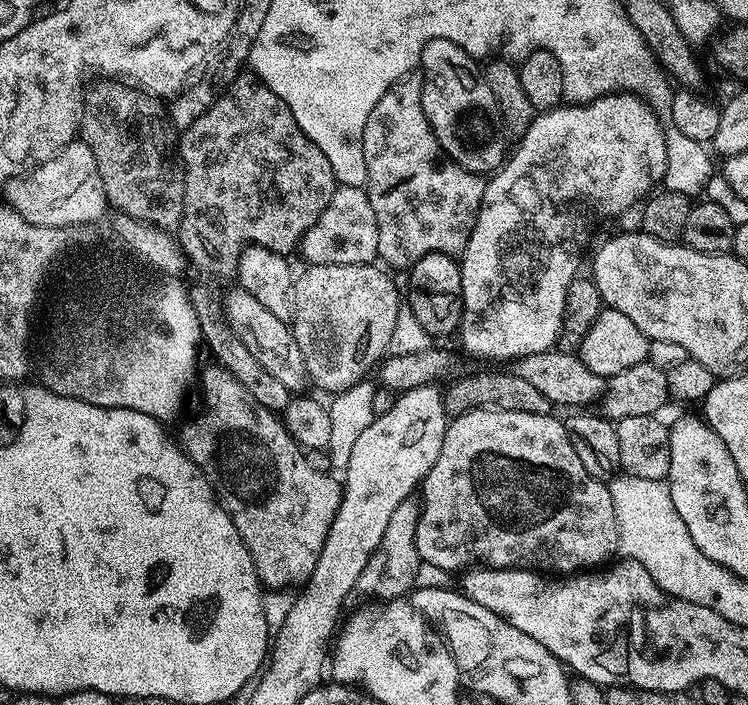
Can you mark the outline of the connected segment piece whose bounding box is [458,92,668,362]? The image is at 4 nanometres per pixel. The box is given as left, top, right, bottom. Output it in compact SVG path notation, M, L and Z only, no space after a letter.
M609 92L590 100L586 104L565 103L563 106L549 108L541 112L532 121L532 125L519 137L520 145L511 149L510 155L502 167L491 173L490 179L484 185L484 203L480 205L480 213L476 219L474 230L470 234L468 244L459 257L460 273L462 274L462 298L464 309L460 315L458 337L460 344L472 356L480 360L509 360L515 362L524 356L542 354L553 351L563 328L564 314L567 310L567 296L570 284L574 282L581 271L580 259L588 248L588 239L592 236L592 228L635 209L645 198L653 195L654 189L663 181L668 165L666 154L665 125L660 125L661 117L655 108L642 96L630 92Z

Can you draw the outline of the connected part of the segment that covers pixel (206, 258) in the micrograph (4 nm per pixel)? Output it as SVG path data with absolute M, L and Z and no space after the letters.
M241 74L216 99L214 106L210 106L210 110L206 110L206 114L202 114L202 118L198 118L198 122L194 122L189 128L185 128L179 133L178 159L184 165L184 213L180 219L178 243L191 267L193 264L202 275L213 276L216 280L228 280L231 276L233 279L237 275L240 255L246 246L265 248L281 254L292 254L295 248L297 251L301 247L305 234L310 230L310 226L314 226L314 222L318 222L318 218L322 218L322 210L326 210L326 206L330 206L330 198L336 193L338 187L334 170L330 166L330 162L326 162L326 154L322 154L322 150L318 150L318 146L314 146L314 142L310 142L310 138L306 138L306 134L302 134L302 130L294 122L287 106L282 102L282 98L278 98L278 94L274 94L274 90L266 87L254 74Z

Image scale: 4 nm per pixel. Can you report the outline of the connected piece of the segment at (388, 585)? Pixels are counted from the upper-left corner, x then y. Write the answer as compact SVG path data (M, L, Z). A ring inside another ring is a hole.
M415 499L403 500L390 514L390 523L386 526L386 534L382 538L380 548L374 550L370 562L366 562L366 570L358 574L355 595L373 596L379 602L398 600L407 597L413 591L418 574L418 566L421 564L420 555L416 549L416 522L420 517L420 511Z

